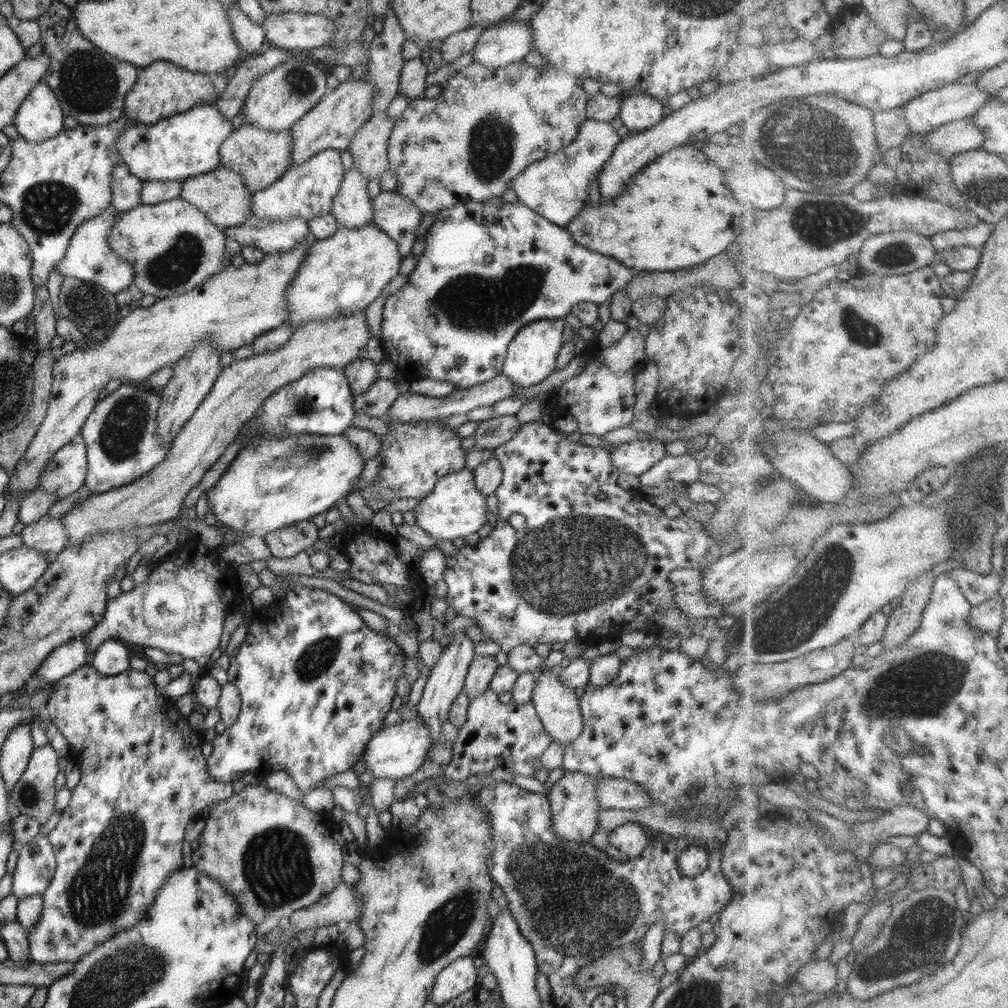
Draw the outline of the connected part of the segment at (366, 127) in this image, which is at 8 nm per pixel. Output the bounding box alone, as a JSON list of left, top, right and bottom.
[347,110,395,181]

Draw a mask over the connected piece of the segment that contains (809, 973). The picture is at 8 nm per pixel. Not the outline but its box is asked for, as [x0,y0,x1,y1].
[796,959,840,994]

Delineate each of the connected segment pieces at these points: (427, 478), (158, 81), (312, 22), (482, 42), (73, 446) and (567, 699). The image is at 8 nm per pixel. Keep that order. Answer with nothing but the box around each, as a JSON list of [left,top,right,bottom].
[[361,419,466,501],[125,61,230,124],[261,12,336,52],[472,20,534,70],[38,436,87,501],[530,668,584,746]]

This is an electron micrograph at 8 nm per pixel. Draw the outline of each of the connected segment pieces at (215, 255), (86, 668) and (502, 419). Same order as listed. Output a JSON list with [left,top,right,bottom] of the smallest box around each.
[[107,197,226,299],[28,664,235,964],[474,416,523,450]]

